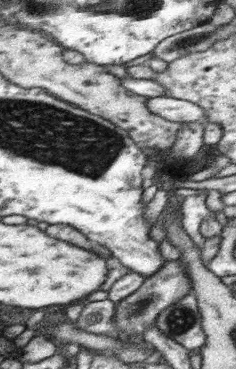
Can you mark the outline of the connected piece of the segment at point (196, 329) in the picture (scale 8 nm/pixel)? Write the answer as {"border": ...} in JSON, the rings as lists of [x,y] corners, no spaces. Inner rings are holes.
{"border":[[[193,293],[162,312],[155,326],[190,352],[199,350],[206,343],[197,299]]]}

